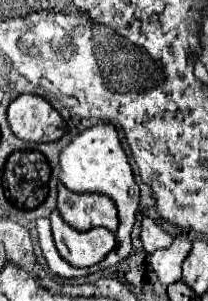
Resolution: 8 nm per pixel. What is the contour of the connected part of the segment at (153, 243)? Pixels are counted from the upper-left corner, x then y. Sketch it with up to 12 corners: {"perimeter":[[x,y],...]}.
{"perimeter":[[143,217],[141,243],[147,253],[169,247],[173,237],[151,217]]}

